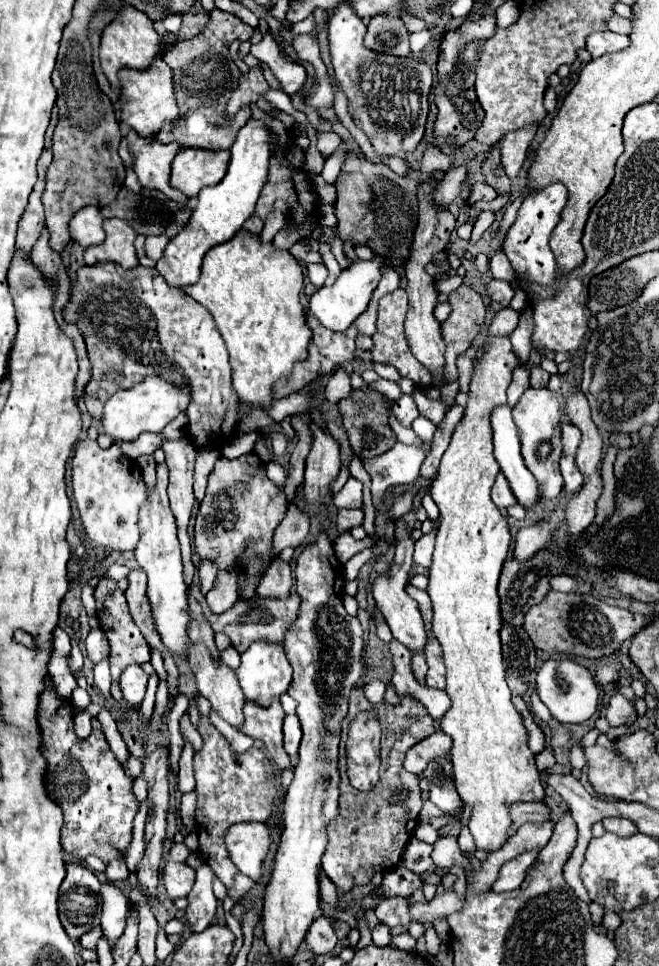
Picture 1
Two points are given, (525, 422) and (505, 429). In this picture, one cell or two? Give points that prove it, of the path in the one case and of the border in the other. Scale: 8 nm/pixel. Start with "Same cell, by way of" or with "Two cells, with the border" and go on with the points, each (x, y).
Two cells, with the border (513, 407), (512, 416), (514, 424), (516, 424), (518, 429), (522, 458), (526, 468), (530, 470), (538, 481), (541, 500)

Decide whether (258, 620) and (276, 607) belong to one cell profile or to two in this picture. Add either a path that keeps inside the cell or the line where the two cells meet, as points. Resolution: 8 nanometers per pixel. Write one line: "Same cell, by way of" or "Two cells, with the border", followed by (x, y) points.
Same cell, by way of (263, 607)

